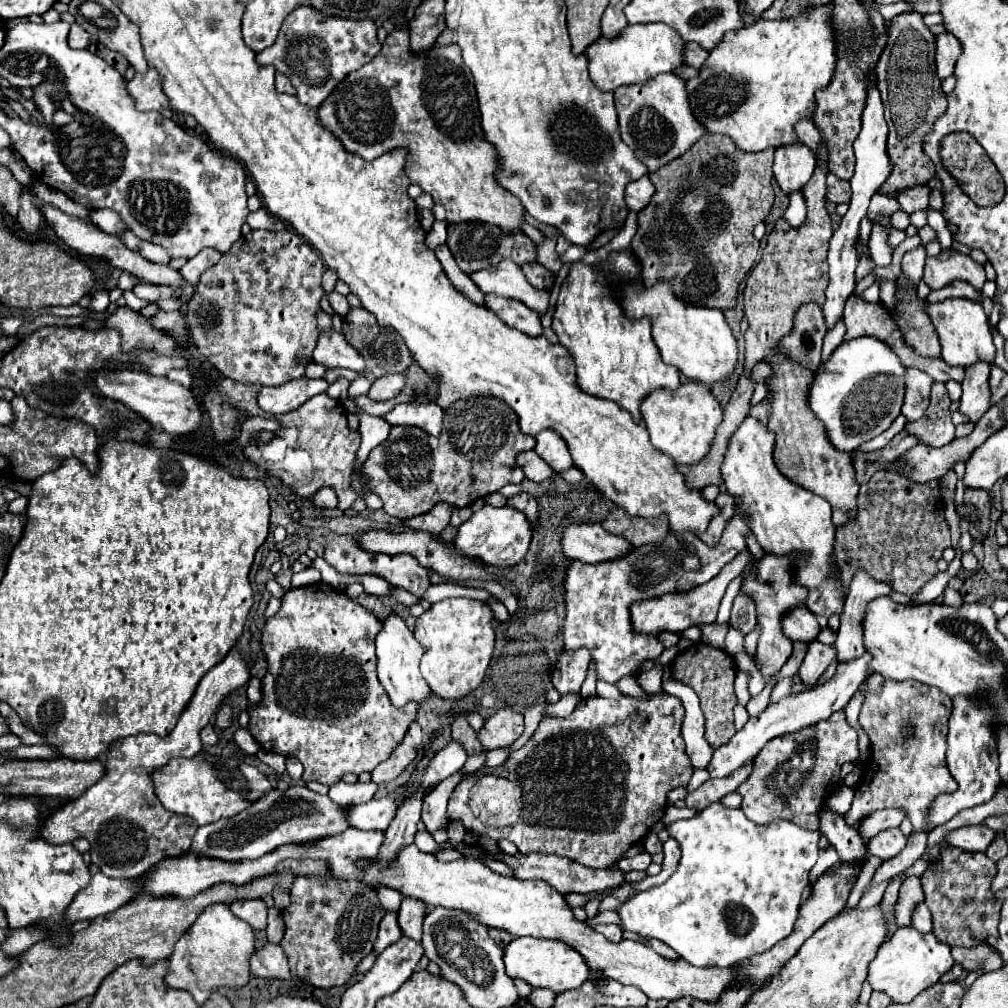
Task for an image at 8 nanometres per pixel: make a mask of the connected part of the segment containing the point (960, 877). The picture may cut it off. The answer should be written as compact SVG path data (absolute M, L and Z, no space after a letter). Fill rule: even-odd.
M945 847L939 863L931 865L921 875L925 905L933 913L935 935L951 947L975 947L987 937L997 937L1001 903L991 891L991 881L997 873L995 863L985 853L971 853L959 847Z

